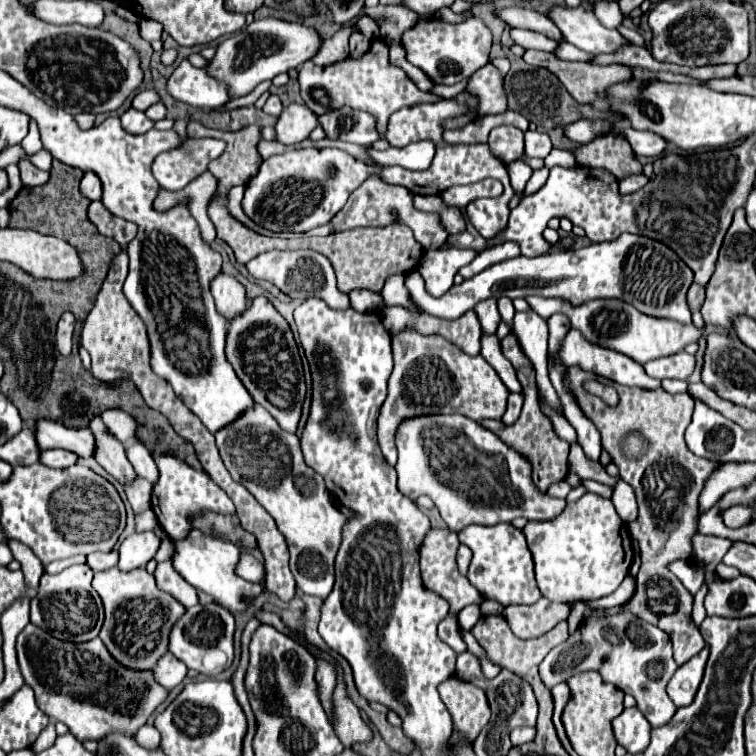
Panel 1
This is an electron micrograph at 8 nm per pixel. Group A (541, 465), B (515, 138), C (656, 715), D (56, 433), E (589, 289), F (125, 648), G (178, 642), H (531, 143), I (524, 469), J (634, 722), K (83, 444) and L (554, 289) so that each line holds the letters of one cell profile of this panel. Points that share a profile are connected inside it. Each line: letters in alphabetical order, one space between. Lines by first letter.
A
B
C
D K
E L
F
G
H
I
J

